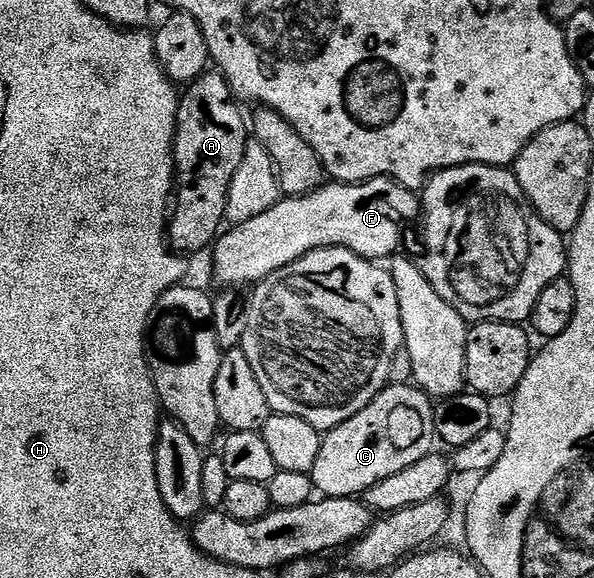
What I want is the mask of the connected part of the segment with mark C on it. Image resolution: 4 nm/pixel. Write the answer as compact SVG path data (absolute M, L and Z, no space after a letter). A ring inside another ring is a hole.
M387 386L364 410L323 435L316 466L308 475L323 497L358 498L376 482L384 482L384 478L392 478L412 462L431 455L433 444L436 437L431 397L417 386Z

